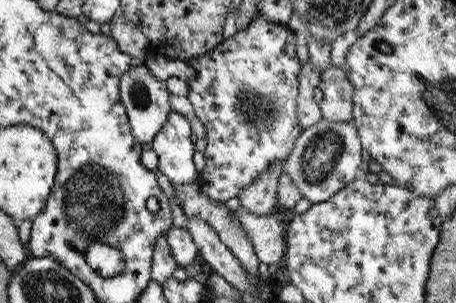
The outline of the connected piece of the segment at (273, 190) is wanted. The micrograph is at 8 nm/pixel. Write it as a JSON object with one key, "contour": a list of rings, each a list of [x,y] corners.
{"contour":[[[282,161],[272,163],[266,171],[252,184],[247,184],[240,190],[238,200],[241,209],[258,216],[274,212],[277,205],[277,189],[281,174],[283,173]]]}

